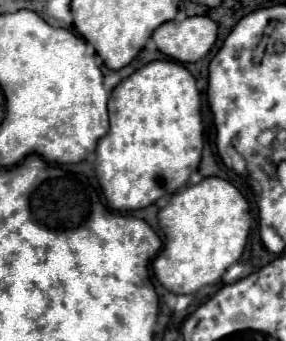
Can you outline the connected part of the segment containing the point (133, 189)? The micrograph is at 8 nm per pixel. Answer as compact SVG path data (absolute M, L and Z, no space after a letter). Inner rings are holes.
M155 60L117 84L109 98L109 120L111 128L97 144L95 174L112 211L131 212L145 208L161 196L177 192L181 186L187 184L191 172L197 170L203 150L201 96L197 92L195 78L183 64L175 60Z

